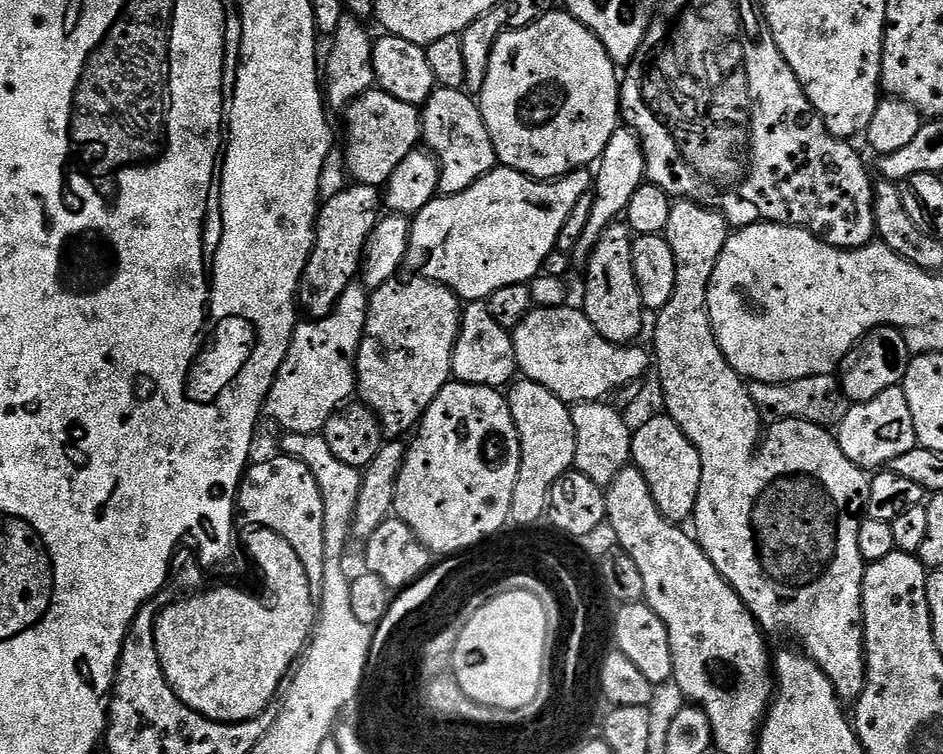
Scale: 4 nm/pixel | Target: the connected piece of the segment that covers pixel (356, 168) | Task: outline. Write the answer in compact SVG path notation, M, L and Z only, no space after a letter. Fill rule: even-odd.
M373 90L353 100L348 119L348 172L357 184L387 185L396 167L422 140L422 112L417 105L398 102L390 94Z

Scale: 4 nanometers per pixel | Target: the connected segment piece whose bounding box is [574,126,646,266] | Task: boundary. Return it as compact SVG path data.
M621 126L616 129L610 142L606 142L606 150L600 156L594 172L594 210L590 210L590 222L586 222L586 230L582 230L582 238L574 253L577 265L587 265L588 257L592 255L592 249L600 241L602 234L627 213L630 198L634 198L634 190L638 190L645 180L644 148L640 144L640 138L631 128Z

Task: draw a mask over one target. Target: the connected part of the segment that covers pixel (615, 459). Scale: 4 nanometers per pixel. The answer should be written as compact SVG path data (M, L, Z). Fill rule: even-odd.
M599 401L577 404L572 408L576 438L573 467L601 488L612 484L614 478L631 461L633 431L623 418L625 417L621 411Z

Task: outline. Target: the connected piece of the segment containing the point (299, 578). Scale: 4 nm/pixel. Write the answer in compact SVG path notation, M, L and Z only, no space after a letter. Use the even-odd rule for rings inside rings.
M254 532L250 536L252 550L272 588L272 612L266 612L254 598L232 590L211 592L205 589L162 608L155 620L155 649L158 650L167 684L188 708L208 720L220 724L239 724L260 716L272 703L293 664L307 647L318 615L305 566L294 546L270 532Z

